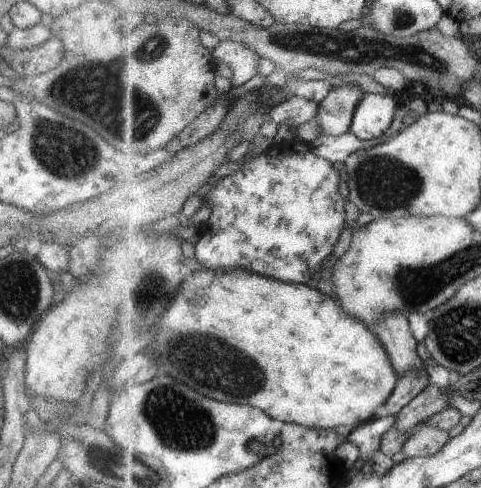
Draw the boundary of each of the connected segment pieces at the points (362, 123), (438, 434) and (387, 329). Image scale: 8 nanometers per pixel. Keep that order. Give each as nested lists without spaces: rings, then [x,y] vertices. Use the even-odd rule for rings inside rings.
[[[366,93],[356,110],[351,131],[366,142],[382,138],[394,124],[398,107],[400,104],[393,94]]]
[[[424,421],[416,428],[414,438],[406,444],[406,450],[402,450],[402,453],[414,458],[434,456],[442,452],[448,442],[452,442],[450,432],[436,426],[432,428],[428,421]]]
[[[394,312],[382,318],[382,322],[376,326],[376,332],[390,352],[394,366],[397,367],[400,377],[406,376],[406,372],[428,372],[425,360],[418,354],[418,338],[411,328],[410,318],[404,312]]]

